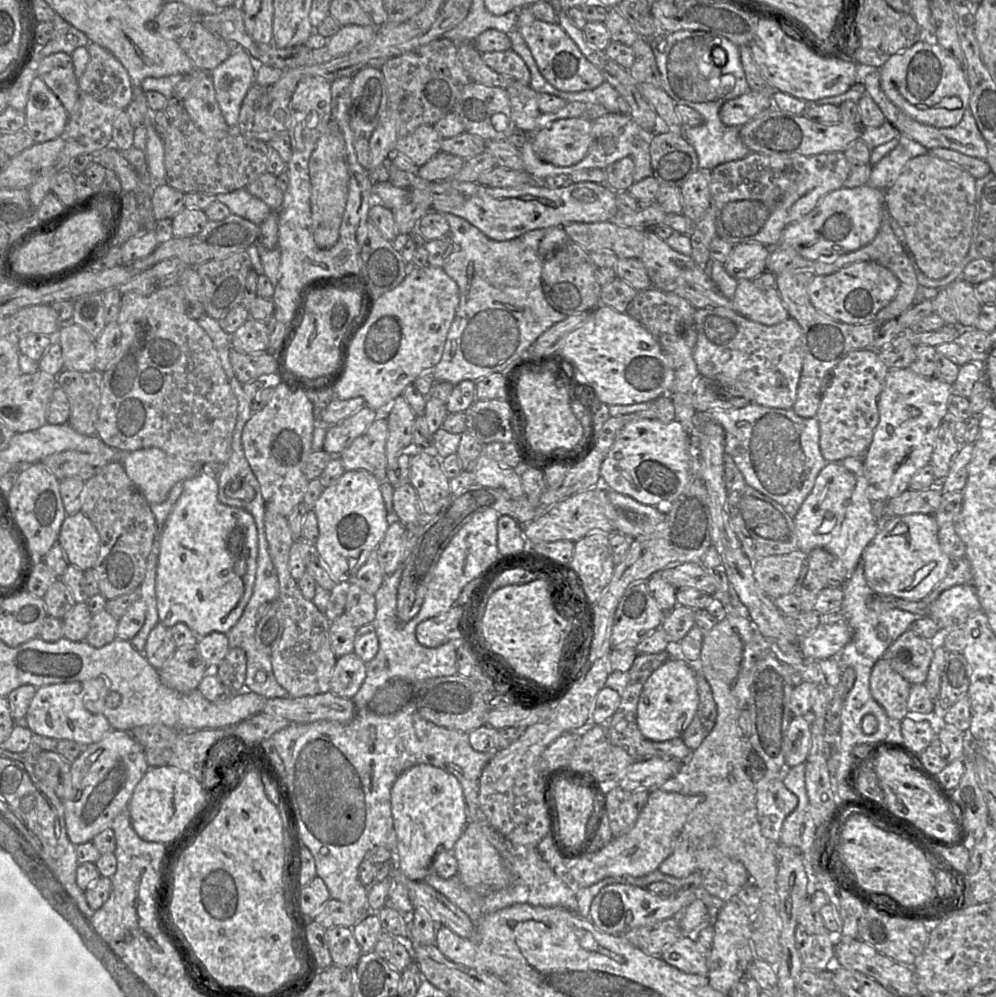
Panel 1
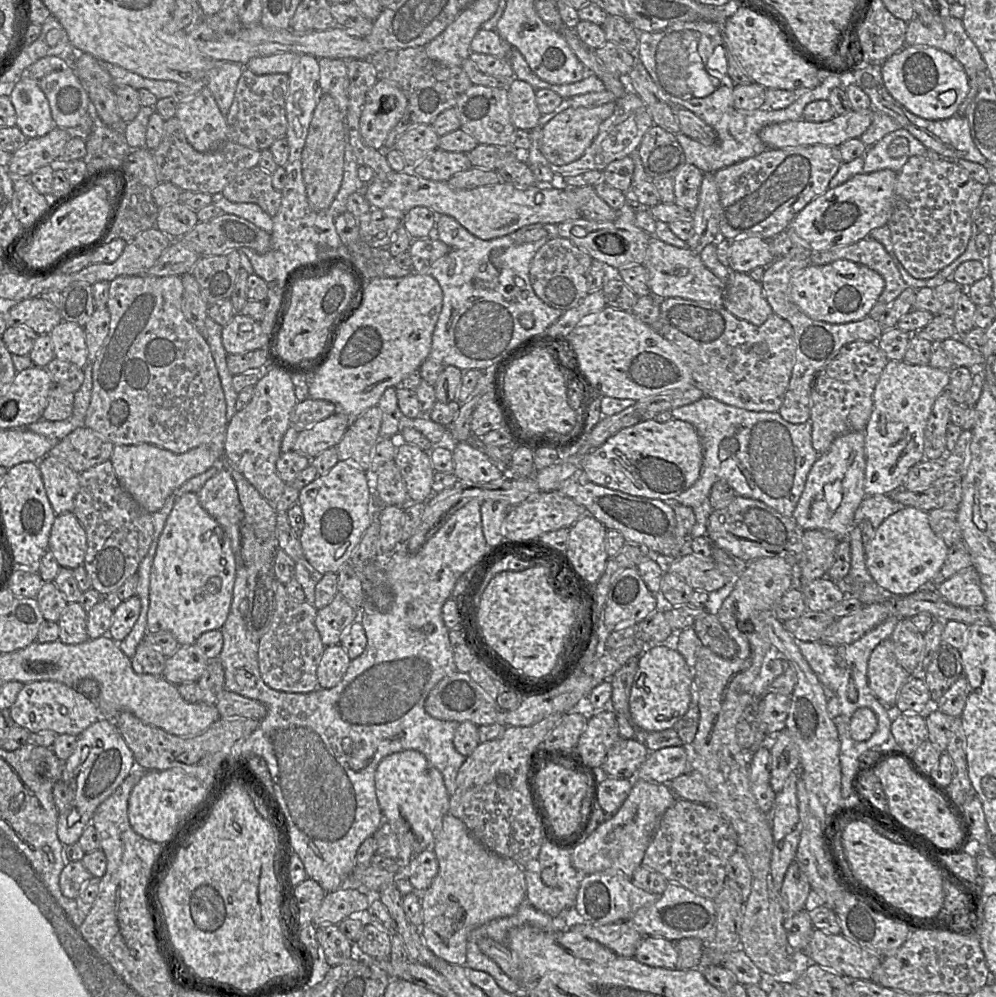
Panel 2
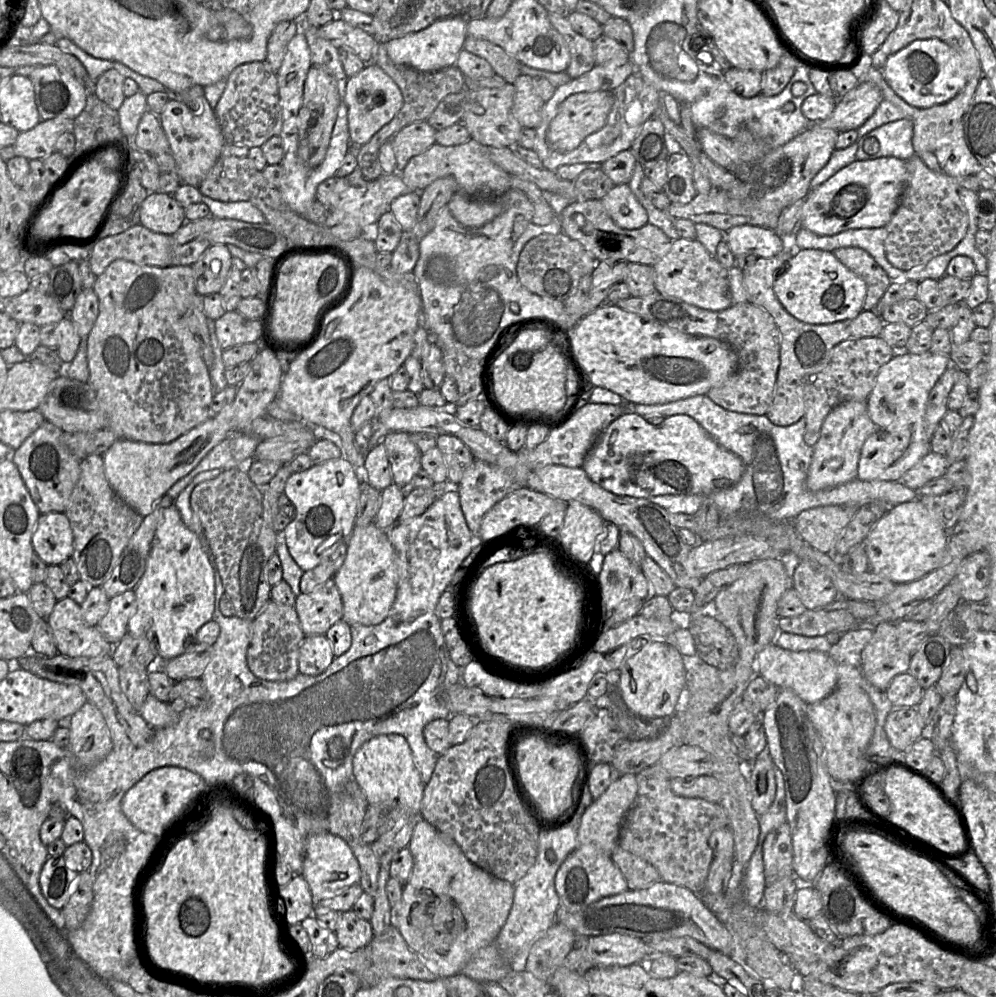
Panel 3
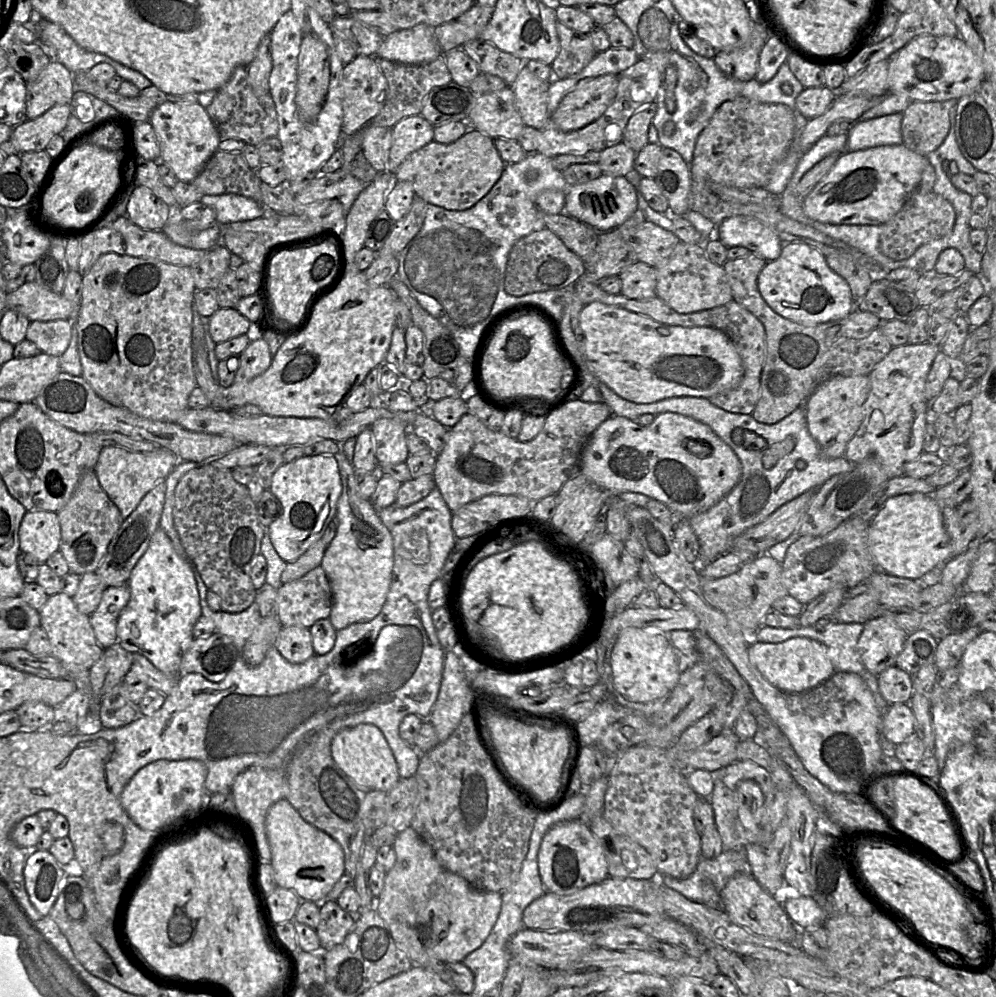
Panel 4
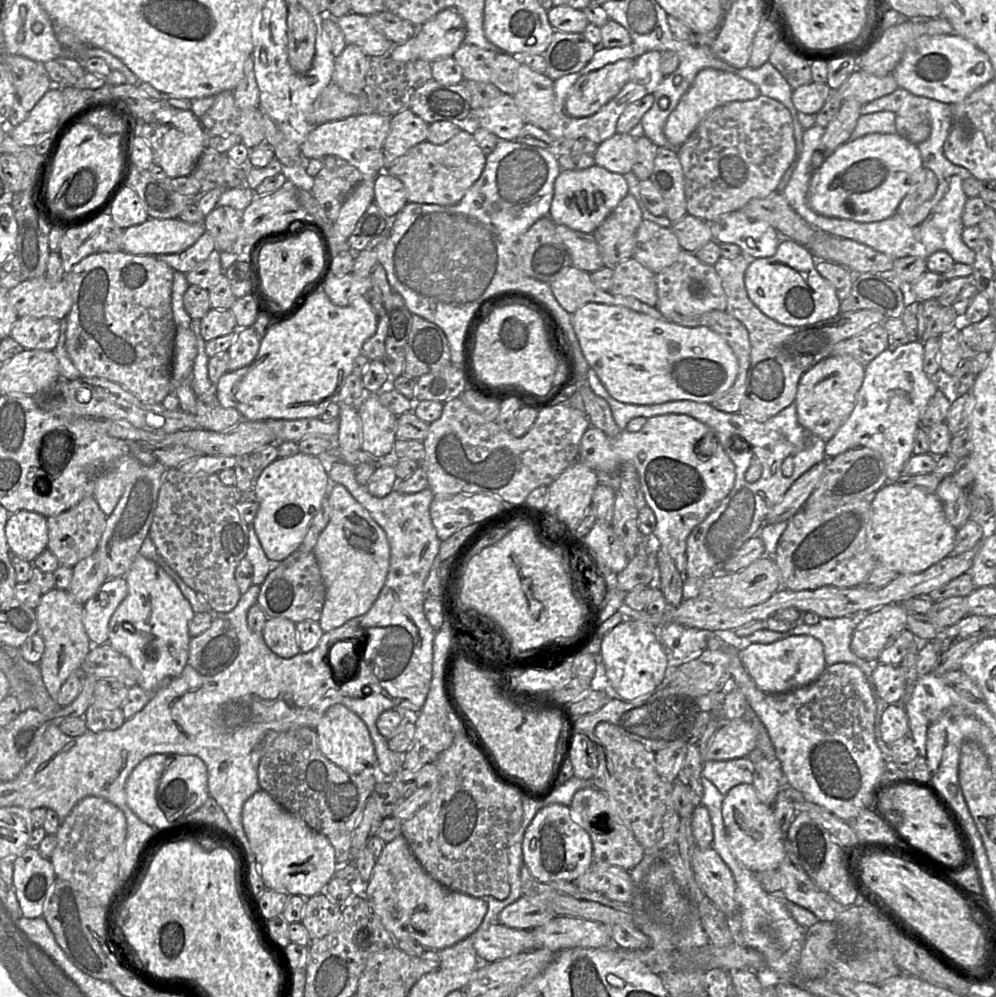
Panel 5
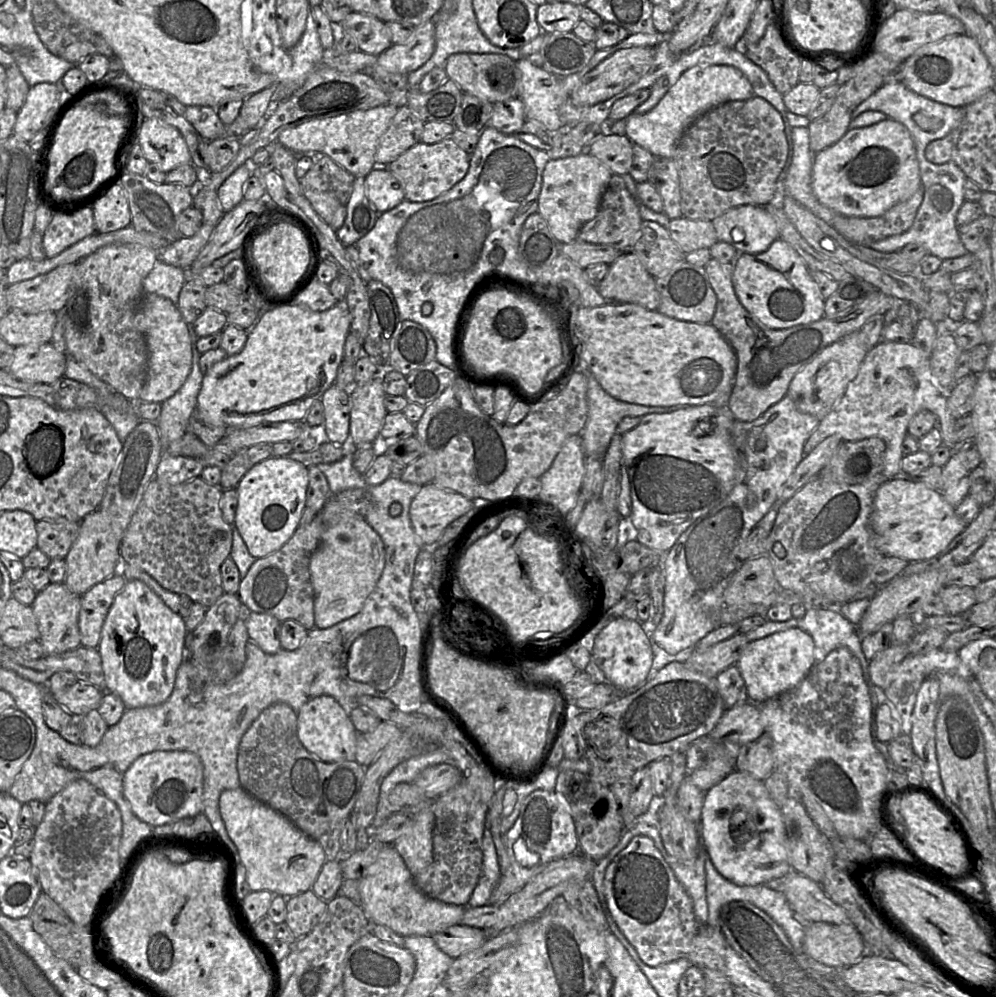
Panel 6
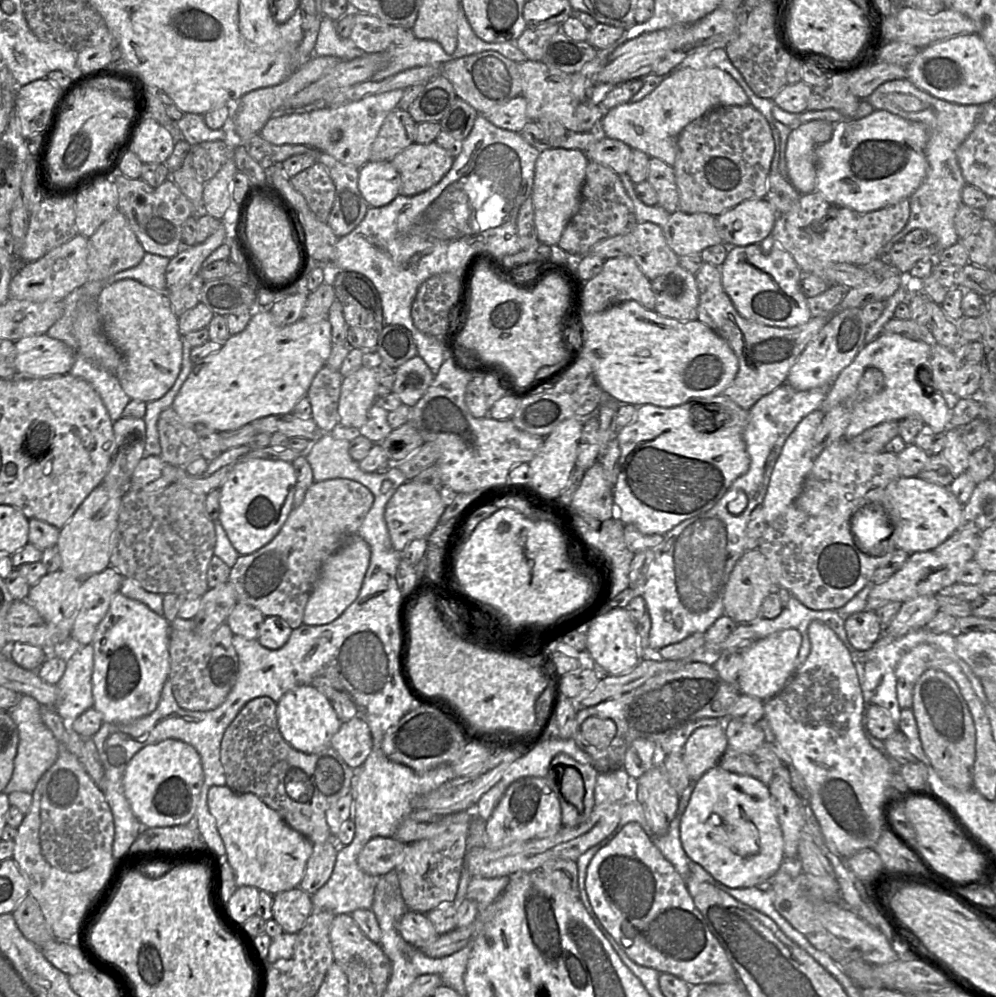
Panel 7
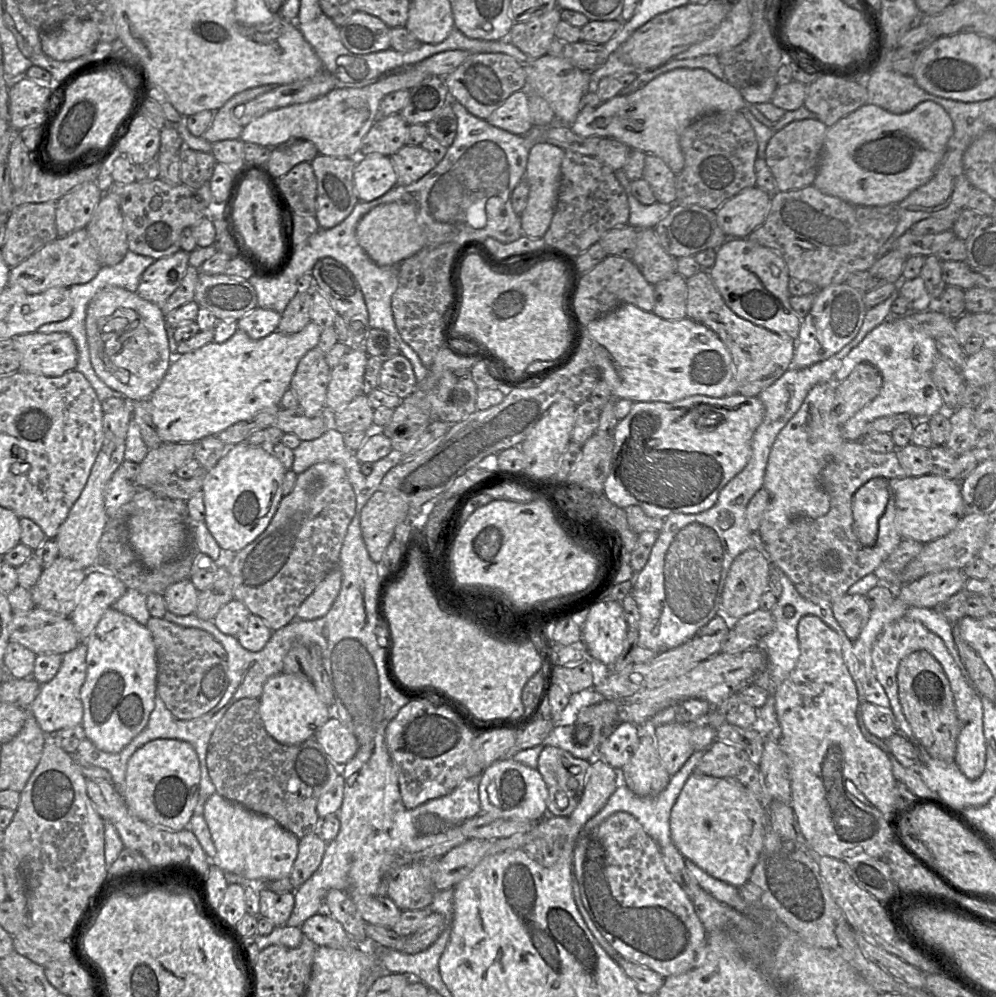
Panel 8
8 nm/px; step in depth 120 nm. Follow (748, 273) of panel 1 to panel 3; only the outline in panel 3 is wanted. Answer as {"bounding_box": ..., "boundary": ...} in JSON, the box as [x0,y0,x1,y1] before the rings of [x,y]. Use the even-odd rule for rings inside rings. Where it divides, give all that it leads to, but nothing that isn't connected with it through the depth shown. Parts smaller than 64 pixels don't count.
{"bounding_box":[725,224,783,258],"boundary":[[[750,224],[729,229],[725,241],[735,258],[747,255],[770,258],[783,250],[783,237],[775,230]]]}

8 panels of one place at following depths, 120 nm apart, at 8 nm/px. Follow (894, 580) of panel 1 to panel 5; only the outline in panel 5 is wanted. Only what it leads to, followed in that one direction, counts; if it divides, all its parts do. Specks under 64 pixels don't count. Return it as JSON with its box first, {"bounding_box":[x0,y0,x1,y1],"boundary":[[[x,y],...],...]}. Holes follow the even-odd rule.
{"bounding_box":[867,482,957,574],"boundary":[[[887,482],[870,499],[867,544],[878,563],[898,574],[928,569],[953,552],[957,529],[946,519],[936,493],[915,484]]]}

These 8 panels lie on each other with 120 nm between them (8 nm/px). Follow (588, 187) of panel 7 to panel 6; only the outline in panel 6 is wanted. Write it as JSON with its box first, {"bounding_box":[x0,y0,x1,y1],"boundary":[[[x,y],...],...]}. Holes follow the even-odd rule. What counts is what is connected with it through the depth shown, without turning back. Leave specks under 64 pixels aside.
{"bounding_box":[577,174,642,252],"boundary":[[[612,174],[602,195],[596,216],[586,222],[577,235],[577,240],[592,244],[607,244],[621,249],[623,252],[632,251],[639,235],[642,218],[639,208],[625,185],[621,175]]]}

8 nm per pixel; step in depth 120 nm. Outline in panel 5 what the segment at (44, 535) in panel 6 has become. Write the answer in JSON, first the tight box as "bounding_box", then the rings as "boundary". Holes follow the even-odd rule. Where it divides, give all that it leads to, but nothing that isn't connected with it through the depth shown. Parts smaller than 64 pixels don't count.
{"bounding_box":[47,495,107,568],"boundary":[[[93,495],[84,498],[68,511],[48,517],[47,549],[56,556],[60,565],[72,568],[82,559],[95,554],[106,527],[107,517]]]}

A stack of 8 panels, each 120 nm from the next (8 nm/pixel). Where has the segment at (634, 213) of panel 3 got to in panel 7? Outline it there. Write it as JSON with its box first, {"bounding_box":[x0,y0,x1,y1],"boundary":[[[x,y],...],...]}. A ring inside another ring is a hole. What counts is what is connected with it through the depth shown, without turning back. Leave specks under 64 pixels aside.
{"bounding_box":[531,148,589,245],"boundary":[[[551,148],[539,153],[531,200],[537,238],[541,243],[557,245],[566,225],[577,213],[589,161],[585,151],[577,149]]]}

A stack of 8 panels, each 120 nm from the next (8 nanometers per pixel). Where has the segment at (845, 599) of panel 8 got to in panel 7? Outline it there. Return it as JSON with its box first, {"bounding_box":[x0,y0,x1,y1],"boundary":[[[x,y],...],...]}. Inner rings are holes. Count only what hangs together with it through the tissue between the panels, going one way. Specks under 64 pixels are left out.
{"bounding_box":[845,610,885,651],"boundary":[[[864,610],[845,619],[845,631],[849,643],[858,651],[867,651],[874,646],[885,631],[876,613]]]}

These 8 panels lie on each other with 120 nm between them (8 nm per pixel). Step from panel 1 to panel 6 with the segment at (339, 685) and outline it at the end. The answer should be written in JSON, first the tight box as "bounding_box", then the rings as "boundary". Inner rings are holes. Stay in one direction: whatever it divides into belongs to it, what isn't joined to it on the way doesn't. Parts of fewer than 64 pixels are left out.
{"bounding_box":[245,612,283,654],"boundary":[[[247,612],[245,625],[249,639],[263,651],[274,654],[283,650],[279,641],[281,622],[275,617],[258,612]]]}

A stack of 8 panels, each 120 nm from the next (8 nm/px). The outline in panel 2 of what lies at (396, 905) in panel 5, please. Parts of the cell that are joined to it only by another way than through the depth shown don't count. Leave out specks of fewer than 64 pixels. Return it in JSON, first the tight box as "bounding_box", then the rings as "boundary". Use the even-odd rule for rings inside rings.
{"bounding_box":[420,813,526,965],"boundary":[[[449,813],[443,817],[441,830],[432,849],[439,868],[430,886],[420,893],[423,914],[420,933],[426,946],[436,956],[450,964],[465,965],[471,932],[491,920],[514,915],[526,903],[525,870],[514,860],[485,848],[474,838],[463,821]]]}

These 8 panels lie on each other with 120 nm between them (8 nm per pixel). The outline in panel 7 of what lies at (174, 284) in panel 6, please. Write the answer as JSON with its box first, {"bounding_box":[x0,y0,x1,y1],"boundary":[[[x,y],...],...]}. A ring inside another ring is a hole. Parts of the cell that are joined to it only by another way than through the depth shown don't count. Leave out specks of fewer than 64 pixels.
{"bounding_box":[107,253,170,293],"boundary":[[[146,253],[137,266],[111,276],[107,280],[107,284],[119,280],[132,279],[160,293],[168,293],[166,269],[170,259],[164,256]]]}

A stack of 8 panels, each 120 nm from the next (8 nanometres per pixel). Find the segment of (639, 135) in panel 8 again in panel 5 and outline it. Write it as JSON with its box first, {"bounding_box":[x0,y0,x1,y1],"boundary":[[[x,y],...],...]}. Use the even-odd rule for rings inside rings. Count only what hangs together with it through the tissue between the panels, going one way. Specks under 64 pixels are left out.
{"bounding_box":[664,68,761,148],"boundary":[[[714,68],[702,69],[668,116],[664,135],[672,148],[679,148],[713,109],[733,101],[752,100],[759,95],[761,94],[755,84],[738,75]]]}

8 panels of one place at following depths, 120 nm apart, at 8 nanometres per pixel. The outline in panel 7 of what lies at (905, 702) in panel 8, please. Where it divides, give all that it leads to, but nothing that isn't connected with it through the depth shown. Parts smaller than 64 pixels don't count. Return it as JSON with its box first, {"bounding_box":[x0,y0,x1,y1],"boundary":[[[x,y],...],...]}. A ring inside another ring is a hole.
{"bounding_box":[911,669,976,791],"boundary":[[[939,669],[926,670],[914,685],[911,709],[923,750],[942,781],[959,791],[973,789],[976,729],[972,714],[957,683]]]}

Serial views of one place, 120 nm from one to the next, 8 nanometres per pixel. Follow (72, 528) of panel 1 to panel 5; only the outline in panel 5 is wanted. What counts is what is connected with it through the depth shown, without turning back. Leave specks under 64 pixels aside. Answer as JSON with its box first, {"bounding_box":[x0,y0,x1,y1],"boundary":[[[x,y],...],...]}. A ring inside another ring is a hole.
{"bounding_box":[5,510,47,563],"boundary":[[[26,510],[11,514],[5,525],[9,550],[32,563],[47,549],[47,518]]]}

